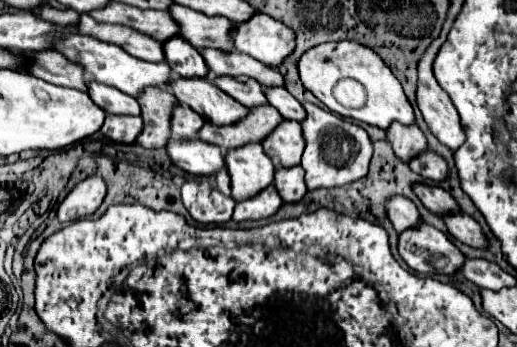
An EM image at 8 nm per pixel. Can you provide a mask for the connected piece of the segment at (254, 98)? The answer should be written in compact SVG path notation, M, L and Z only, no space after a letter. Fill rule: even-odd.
M216 77L214 85L224 89L224 93L234 97L242 105L248 105L248 107L268 105L264 87L254 79L248 79L248 77L240 77L240 79L236 79L236 77Z

